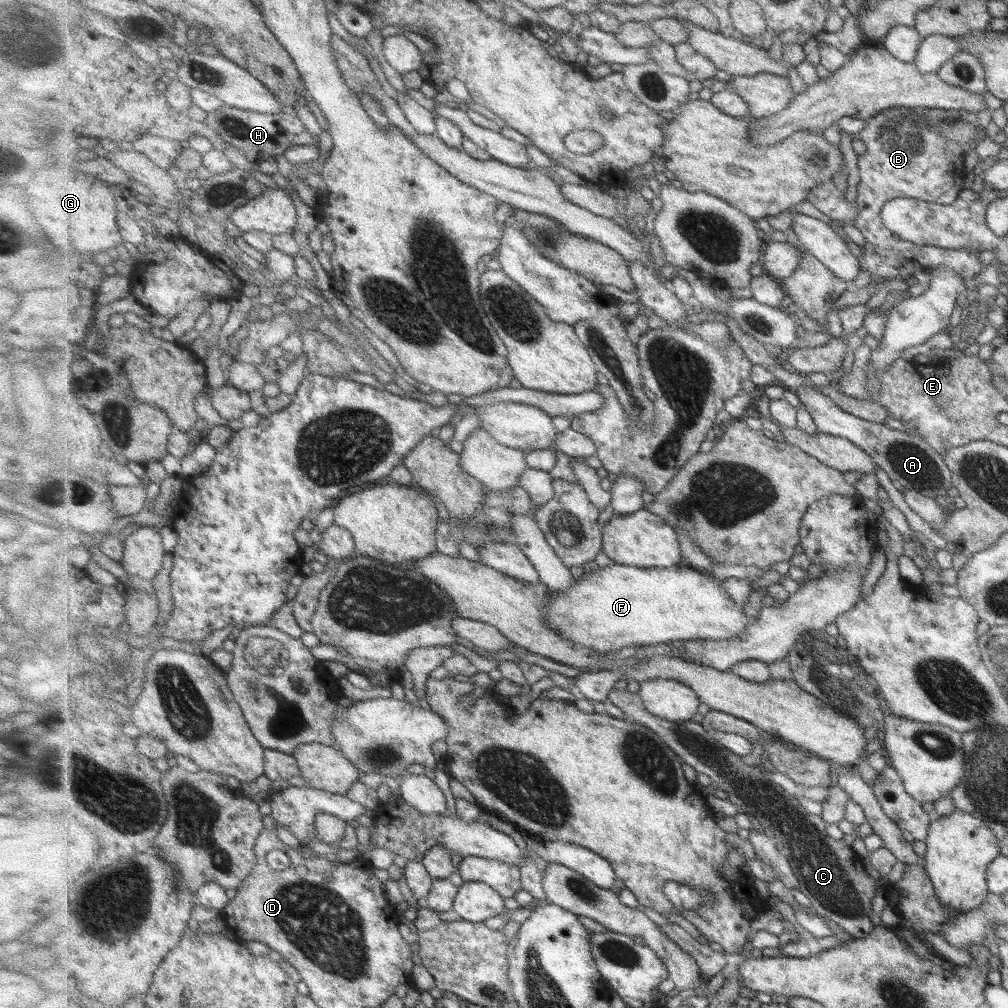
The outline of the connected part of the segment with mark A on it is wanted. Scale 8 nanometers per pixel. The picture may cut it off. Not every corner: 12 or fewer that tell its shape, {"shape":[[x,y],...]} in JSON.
{"shape":[[815,387],[795,394],[821,433],[857,443],[905,489],[952,486],[920,435],[839,408]]}

